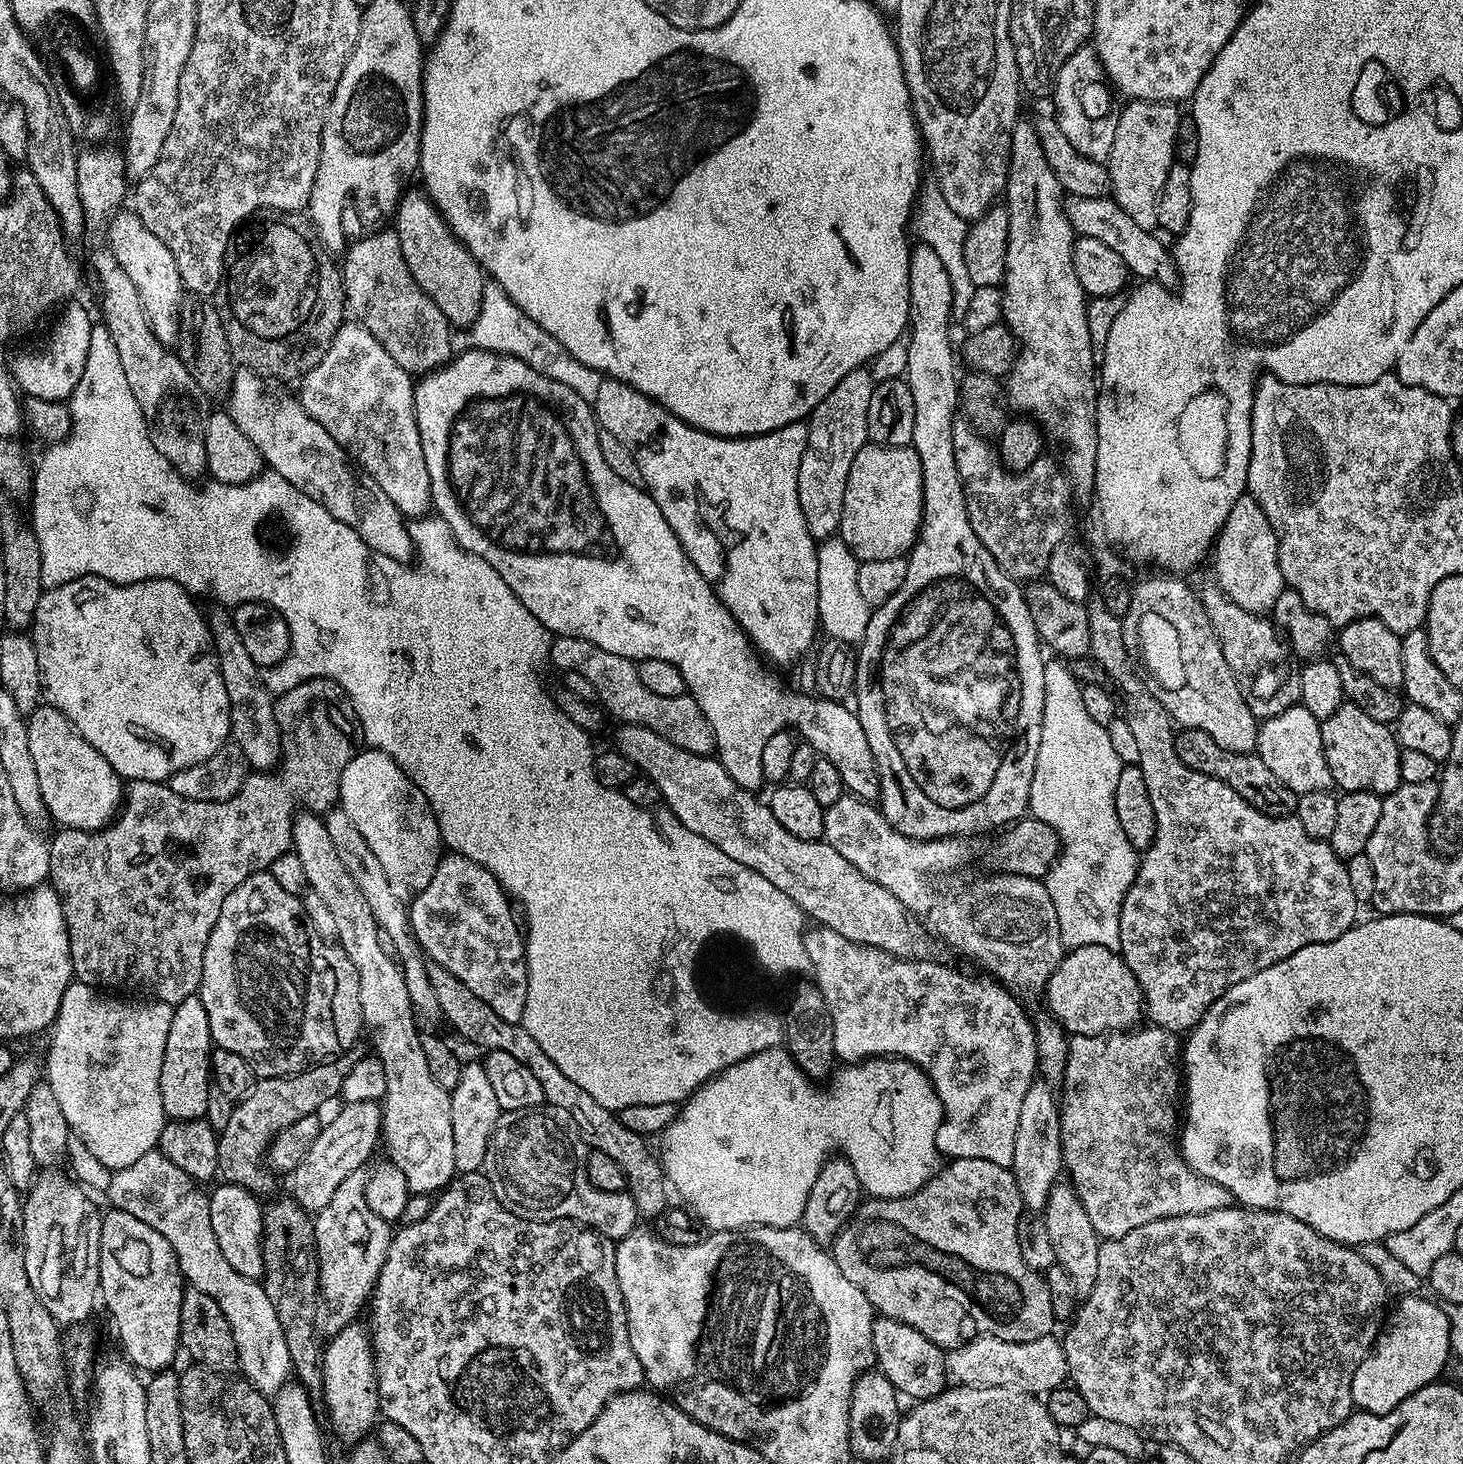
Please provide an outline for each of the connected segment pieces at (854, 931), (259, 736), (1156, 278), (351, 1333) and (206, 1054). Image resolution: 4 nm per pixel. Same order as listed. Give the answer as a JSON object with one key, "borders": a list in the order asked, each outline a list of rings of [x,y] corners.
{"borders":[[[[621,723],[619,727],[615,751],[630,758],[630,762],[634,762],[637,769],[650,782],[654,782],[654,786],[658,786],[663,807],[676,816],[678,822],[682,822],[688,830],[694,830],[694,834],[702,834],[706,842],[714,842],[714,846],[718,846],[722,854],[734,858],[734,862],[742,862],[742,866],[762,874],[766,882],[778,886],[778,890],[782,890],[786,898],[790,898],[804,911],[805,917],[812,919],[813,916],[817,925],[842,934],[842,938],[889,952],[891,956],[924,958],[931,953],[928,951],[932,948],[933,937],[929,929],[904,908],[902,902],[898,902],[898,898],[894,898],[894,894],[886,890],[886,886],[878,886],[878,882],[866,878],[866,874],[862,874],[858,866],[850,866],[850,862],[846,862],[846,858],[842,858],[842,854],[838,854],[838,850],[834,850],[834,846],[823,839],[794,838],[794,834],[790,834],[790,830],[786,830],[786,826],[782,826],[782,822],[774,818],[767,803],[756,797],[759,795],[755,791],[738,786],[734,778],[726,774],[715,755],[690,754],[690,750],[682,750],[682,746],[674,746],[674,742],[666,742],[662,734],[654,734],[654,730],[641,724]]],[[[227,611],[216,612],[207,617],[207,622],[216,649],[222,682],[226,682],[226,698],[230,698],[231,739],[240,747],[253,769],[275,769],[280,762],[280,731],[273,693],[268,693],[260,685],[260,680],[256,677],[258,666],[250,658],[246,646],[242,646],[242,638],[238,638],[231,615]]],[[[1074,196],[1067,201],[1066,211],[1068,221],[1072,224],[1072,231],[1077,237],[1098,238],[1098,242],[1110,246],[1110,250],[1114,250],[1114,254],[1118,254],[1118,258],[1122,258],[1122,262],[1133,277],[1141,276],[1139,278],[1141,281],[1163,284],[1169,290],[1177,287],[1176,262],[1169,245],[1167,248],[1156,237],[1155,231],[1142,230],[1142,226],[1138,226],[1138,222],[1133,222],[1116,205],[1115,200],[1108,196],[1099,196],[1098,198]]],[[[353,1322],[335,1333],[331,1339],[322,1352],[324,1408],[325,1411],[328,1410],[335,1432],[346,1443],[353,1444],[375,1427],[380,1414],[380,1391],[376,1381],[376,1357],[372,1350],[372,1337],[365,1325],[363,1328],[360,1322]]],[[[199,995],[191,996],[175,1005],[172,1009],[170,1034],[166,1034],[166,1054],[162,1058],[160,1075],[160,1093],[162,1106],[168,1120],[202,1120],[206,1117],[208,1089],[210,1087],[210,1069],[214,1045],[210,1034],[210,1018],[206,1018],[206,1006],[202,1006]]]]}

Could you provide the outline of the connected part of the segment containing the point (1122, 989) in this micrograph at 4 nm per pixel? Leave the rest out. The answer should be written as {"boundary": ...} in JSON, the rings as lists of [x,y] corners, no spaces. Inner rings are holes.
{"boundary":[[[1106,946],[1071,949],[1054,970],[1046,994],[1047,1011],[1072,1036],[1102,1036],[1106,1032],[1132,1030],[1145,1015],[1144,994],[1130,966],[1126,966],[1119,951]]]}

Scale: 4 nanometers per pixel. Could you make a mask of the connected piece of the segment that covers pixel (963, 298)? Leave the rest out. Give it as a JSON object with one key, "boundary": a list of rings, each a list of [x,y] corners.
{"boundary":[[[928,174],[923,177],[922,191],[918,196],[918,207],[914,212],[914,228],[920,231],[919,239],[938,254],[938,259],[942,261],[942,267],[946,269],[946,274],[950,274],[950,290],[952,291],[952,318],[953,321],[963,321],[970,306],[970,300],[974,297],[977,286],[970,280],[967,273],[966,259],[963,258],[963,243],[970,227],[969,221],[958,218],[954,210],[950,210],[950,205],[946,203],[946,198],[942,198],[940,185],[936,182],[935,175]]]}

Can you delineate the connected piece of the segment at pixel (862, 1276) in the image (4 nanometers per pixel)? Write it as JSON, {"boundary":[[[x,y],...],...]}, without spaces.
{"boundary":[[[952,1158],[921,1188],[914,1190],[914,1194],[889,1200],[865,1199],[846,1227],[832,1241],[830,1251],[836,1260],[838,1270],[846,1274],[846,1278],[850,1278],[850,1282],[854,1282],[854,1286],[862,1290],[862,1294],[866,1294],[870,1303],[876,1300],[872,1305],[873,1309],[878,1304],[884,1304],[884,1300],[880,1300],[880,1292],[884,1292],[884,1272],[892,1272],[892,1315],[889,1318],[910,1327],[916,1324],[913,1329],[921,1332],[926,1338],[930,1338],[930,1342],[940,1340],[938,1347],[942,1350],[951,1350],[952,1340],[960,1340],[964,1332],[972,1332],[972,1324],[976,1324],[976,1328],[984,1328],[984,1336],[1002,1338],[1011,1344],[1034,1342],[1043,1336],[1053,1335],[1052,1327],[1057,1327],[1058,1321],[1051,1305],[1050,1290],[1047,1288],[1045,1277],[1041,1273],[1030,1270],[1030,1266],[1026,1266],[1022,1258],[1022,1246],[1018,1246],[1018,1222],[1025,1212],[1024,1199],[1018,1190],[1018,1182],[1011,1168],[998,1166],[998,1162],[986,1162],[986,1158]]]}

